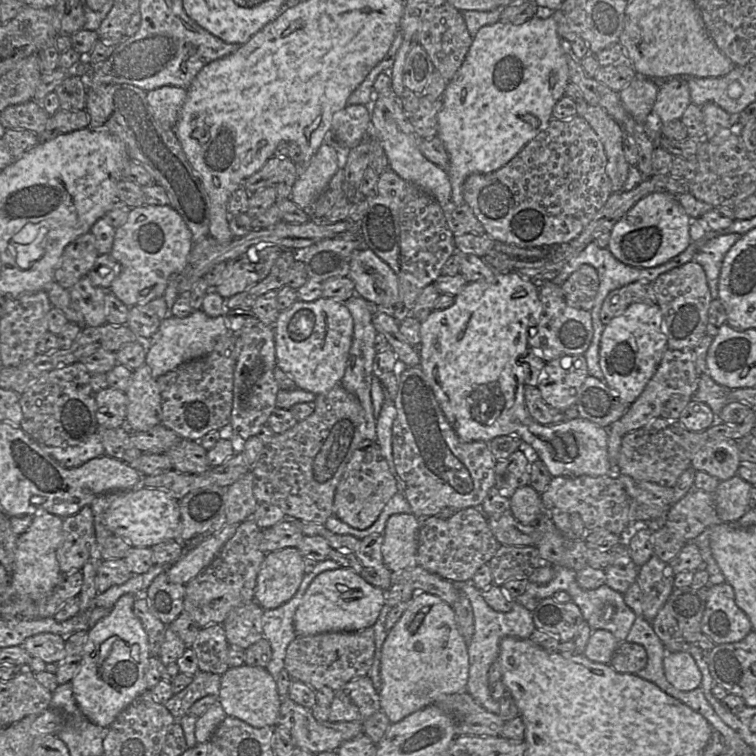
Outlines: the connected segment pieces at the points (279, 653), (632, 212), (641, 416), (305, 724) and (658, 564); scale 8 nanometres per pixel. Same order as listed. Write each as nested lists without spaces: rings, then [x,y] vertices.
[[[330,558],[318,562],[312,572],[304,575],[297,592],[289,601],[275,609],[264,610],[263,637],[269,641],[272,650],[272,657],[266,669],[275,680],[284,668],[288,645],[297,637],[293,624],[294,615],[307,588],[319,574],[339,568],[341,566]]]
[[[651,193],[634,204],[614,225],[607,249],[625,265],[653,268],[668,262],[690,245],[691,221],[692,219],[673,194]]]
[[[667,348],[652,378],[646,384],[642,393],[628,407],[624,415],[619,419],[621,434],[637,430],[653,419],[661,416],[664,404],[674,395],[693,397],[698,389],[699,377],[696,370],[693,349],[672,350]]]
[[[288,694],[281,698],[276,725],[289,730],[295,747],[313,754],[337,751],[344,742],[363,734],[362,722],[317,721],[311,709],[295,703]]]
[[[653,555],[638,568],[637,580],[643,593],[643,617],[652,622],[674,589],[669,565]]]

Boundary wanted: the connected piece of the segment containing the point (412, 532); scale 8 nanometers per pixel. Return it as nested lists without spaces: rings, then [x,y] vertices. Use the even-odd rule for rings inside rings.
[[[412,513],[393,514],[383,533],[382,557],[391,571],[413,568],[417,563],[418,517]]]

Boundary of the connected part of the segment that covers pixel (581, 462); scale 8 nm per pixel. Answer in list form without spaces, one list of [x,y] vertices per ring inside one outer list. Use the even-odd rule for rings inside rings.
[[[494,273],[492,279],[479,280],[475,282],[468,282],[463,289],[455,296],[452,306],[443,310],[433,310],[429,316],[421,322],[420,337],[421,342],[418,346],[420,353],[420,364],[422,371],[427,377],[430,386],[433,389],[435,397],[442,409],[449,424],[455,431],[456,435],[462,442],[484,441],[489,442],[493,438],[502,435],[518,436],[523,441],[526,449],[530,451],[531,455],[541,460],[552,477],[558,476],[605,476],[612,473],[612,465],[608,456],[608,432],[607,429],[580,417],[566,420],[551,425],[542,425],[536,422],[525,405],[524,391],[524,363],[522,363],[522,356],[528,346],[529,329],[535,326],[539,319],[541,312],[541,303],[539,300],[539,288],[531,280],[522,277],[517,273],[498,274]]]

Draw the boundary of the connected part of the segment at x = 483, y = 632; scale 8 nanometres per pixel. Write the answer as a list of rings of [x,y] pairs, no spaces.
[[[471,581],[452,582],[454,587],[467,596],[474,615],[474,634],[468,644],[469,655],[469,676],[466,690],[473,697],[476,703],[489,712],[499,714],[499,701],[491,697],[488,683],[488,672],[492,663],[498,659],[500,652],[500,642],[504,637],[510,636],[518,639],[528,639],[535,630],[533,612],[525,608],[522,604],[514,602],[513,608],[509,612],[498,612],[493,610],[484,600],[482,592],[478,590]]]

